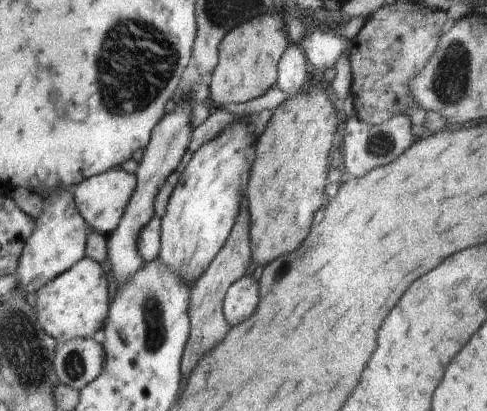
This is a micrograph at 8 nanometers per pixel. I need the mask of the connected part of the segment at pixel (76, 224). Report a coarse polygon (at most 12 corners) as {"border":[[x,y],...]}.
{"border":[[71,189],[35,218],[16,273],[30,300],[85,257],[86,222]]}

